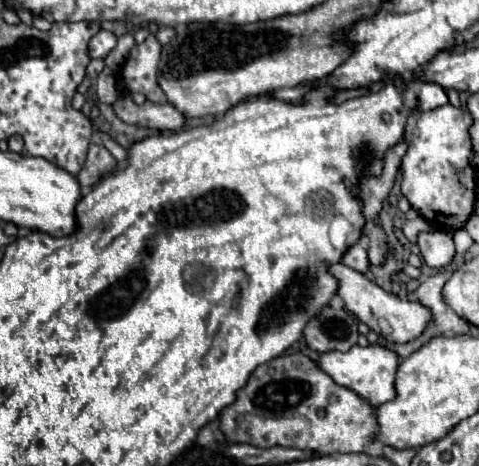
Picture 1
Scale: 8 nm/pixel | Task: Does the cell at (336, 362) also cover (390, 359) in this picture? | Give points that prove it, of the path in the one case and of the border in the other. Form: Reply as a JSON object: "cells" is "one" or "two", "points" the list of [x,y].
{"cells":"one","points":[[336,364],[372,366]]}

